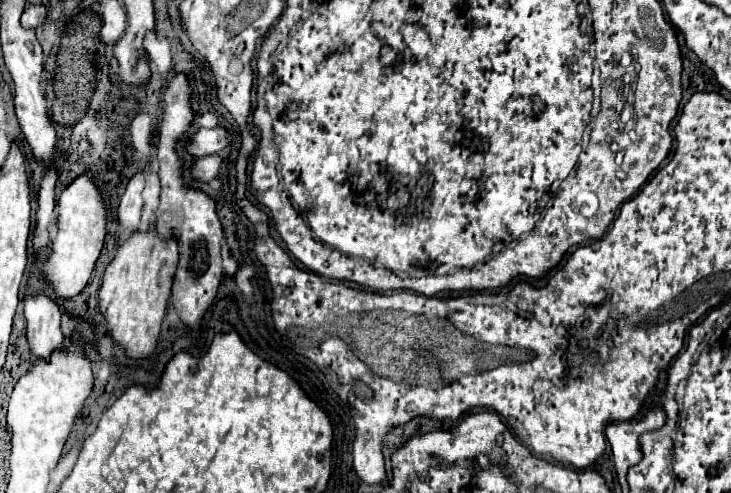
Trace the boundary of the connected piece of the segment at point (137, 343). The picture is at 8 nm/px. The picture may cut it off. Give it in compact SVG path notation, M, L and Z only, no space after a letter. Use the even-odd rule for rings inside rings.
M137 231L121 243L115 259L103 275L99 289L99 311L107 323L107 335L125 349L129 359L147 359L157 345L161 321L171 295L171 281L179 251L175 239L163 241L157 231Z

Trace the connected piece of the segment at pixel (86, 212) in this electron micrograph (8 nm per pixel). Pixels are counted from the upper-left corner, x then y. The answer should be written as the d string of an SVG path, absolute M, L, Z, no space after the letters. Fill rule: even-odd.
M77 177L59 197L57 203L57 237L51 241L51 253L41 267L41 277L51 285L57 299L79 295L89 283L95 261L103 249L107 209L99 189L89 177Z

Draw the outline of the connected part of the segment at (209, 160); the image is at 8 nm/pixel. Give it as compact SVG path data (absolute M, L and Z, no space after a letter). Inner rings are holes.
M207 155L207 157L195 159L193 165L191 165L191 177L207 183L207 181L217 177L219 167L221 167L221 157L219 155Z

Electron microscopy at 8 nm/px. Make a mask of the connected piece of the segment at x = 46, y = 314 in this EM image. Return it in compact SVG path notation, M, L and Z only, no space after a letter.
M45 295L25 297L25 319L27 319L27 341L33 355L33 363L49 359L51 353L67 349L61 333L59 305Z

